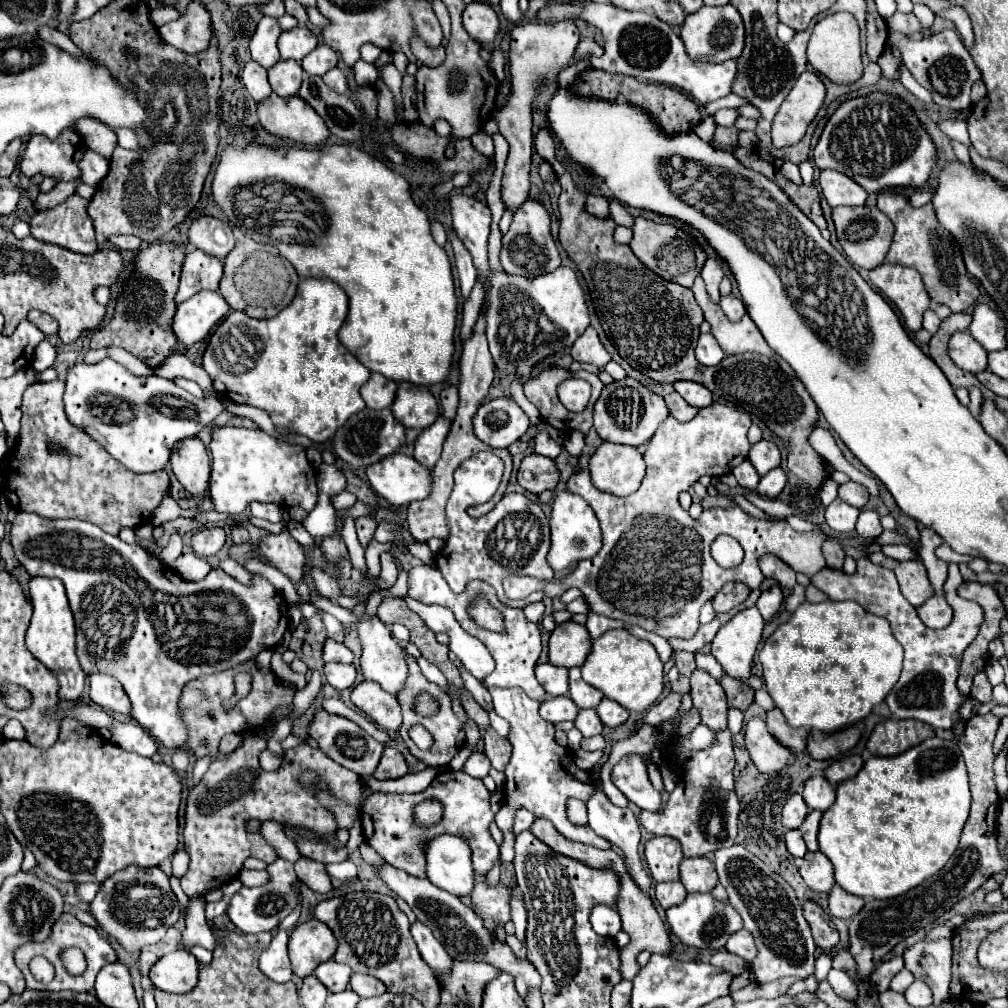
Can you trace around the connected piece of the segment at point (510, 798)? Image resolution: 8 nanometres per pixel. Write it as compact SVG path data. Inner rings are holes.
M488 688L488 692L490 692L492 702L494 702L494 712L498 716L502 716L504 720L508 720L508 724L512 726L508 740L514 748L512 758L504 770L504 774L506 774L506 784L504 784L506 800L504 800L502 810L496 814L496 824L504 832L504 842L500 846L502 862L514 860L516 835L512 834L512 820L514 820L518 808L528 808L536 816L546 816L554 824L554 828L564 838L568 838L572 842L590 844L590 846L602 848L602 850L612 848L608 844L608 840L596 836L588 826L574 826L566 816L566 800L568 798L580 798L586 802L588 796L592 796L592 790L596 790L596 788L594 788L590 774L580 770L574 764L574 758L570 756L572 752L554 740L554 726L538 714L540 702L530 698L522 688L510 688L510 690Z

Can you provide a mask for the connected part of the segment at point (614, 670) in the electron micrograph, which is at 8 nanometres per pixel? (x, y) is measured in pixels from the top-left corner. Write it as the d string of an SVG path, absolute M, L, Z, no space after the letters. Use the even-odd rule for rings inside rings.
M608 630L592 642L592 650L582 666L582 678L626 710L646 712L664 690L664 664L648 640L640 640L628 630Z

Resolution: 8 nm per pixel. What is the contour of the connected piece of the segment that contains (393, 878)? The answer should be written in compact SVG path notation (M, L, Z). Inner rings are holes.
M390 864L374 866L374 872L380 880L386 882L386 886L392 892L396 892L400 898L404 898L408 902L408 906L412 908L412 912L416 914L416 918L420 922L424 922L424 924L428 924L428 928L432 928L436 940L440 940L440 944L444 944L444 948L450 956L456 956L458 960L492 960L492 964L496 964L496 968L500 968L502 972L512 972L512 976L516 980L516 990L522 998L528 994L530 988L540 986L540 974L536 972L536 968L532 968L532 964L528 964L528 960L516 960L516 956L508 944L498 942L498 940L496 940L496 944L492 944L492 940L488 940L488 932L484 932L484 924L480 924L480 916L472 914L472 908L464 906L456 896L440 890L426 878L414 878L414 876L406 874L404 870L398 870Z

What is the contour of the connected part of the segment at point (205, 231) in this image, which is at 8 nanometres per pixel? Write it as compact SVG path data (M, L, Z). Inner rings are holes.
M200 216L192 222L192 226L188 228L188 240L192 246L224 260L228 256L228 252L234 248L234 236L232 236L232 228L214 218L214 216Z

